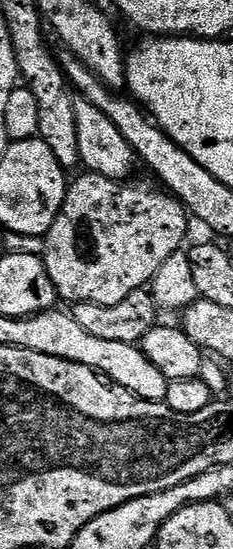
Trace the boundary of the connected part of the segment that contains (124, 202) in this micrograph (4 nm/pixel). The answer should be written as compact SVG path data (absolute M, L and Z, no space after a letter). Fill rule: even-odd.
M90 171L84 174L68 184L63 206L57 219L53 219L53 227L49 227L41 256L56 294L62 300L64 297L70 303L92 301L113 307L113 303L129 299L133 291L150 286L161 265L184 248L189 214L176 197L154 184L131 185Z

